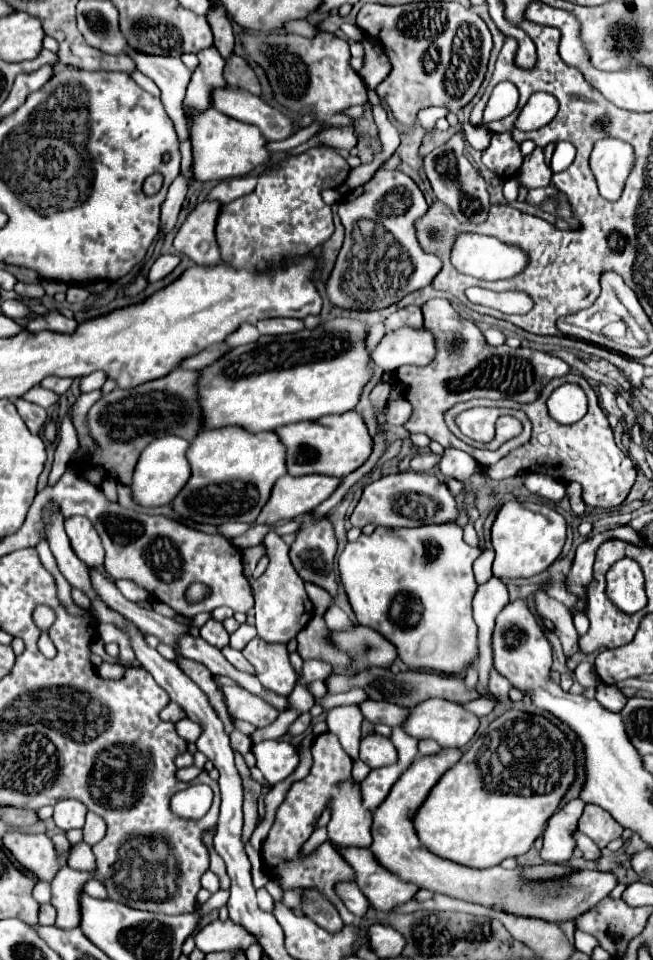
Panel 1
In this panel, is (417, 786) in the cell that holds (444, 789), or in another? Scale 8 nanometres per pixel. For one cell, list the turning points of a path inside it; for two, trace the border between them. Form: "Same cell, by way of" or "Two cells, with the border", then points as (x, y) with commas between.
Two cells, with the border (456, 764), (449, 768), (444, 776), (441, 776), (439, 782), (435, 784), (429, 796), (427, 796), (423, 805), (415, 814)

